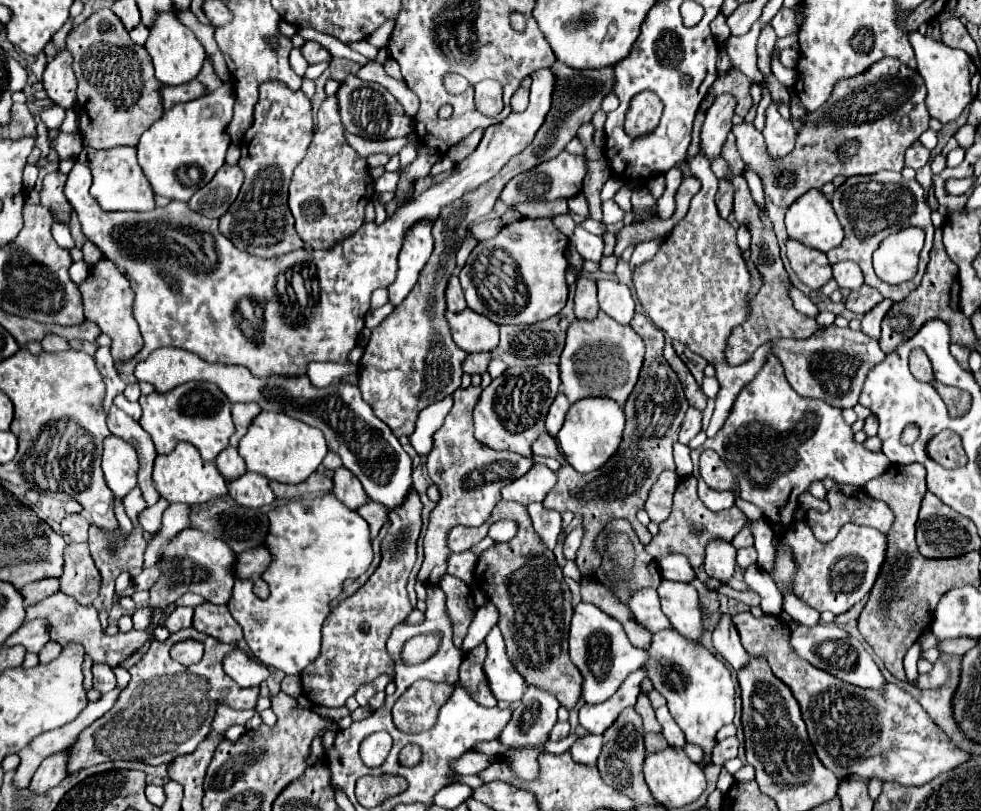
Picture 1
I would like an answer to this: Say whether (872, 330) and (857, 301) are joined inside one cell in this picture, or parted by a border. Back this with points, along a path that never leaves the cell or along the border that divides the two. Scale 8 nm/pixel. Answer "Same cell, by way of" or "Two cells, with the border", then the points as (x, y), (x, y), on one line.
Two cells, with the border (860, 317), (862, 315), (865, 315), (867, 312), (870, 312), (875, 306), (877, 306), (877, 304), (879, 304), (879, 302), (882, 302), (884, 298)

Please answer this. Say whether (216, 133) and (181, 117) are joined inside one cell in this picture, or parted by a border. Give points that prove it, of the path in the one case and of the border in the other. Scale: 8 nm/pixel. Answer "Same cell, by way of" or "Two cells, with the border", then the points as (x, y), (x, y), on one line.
Same cell, by way of (201, 126)

